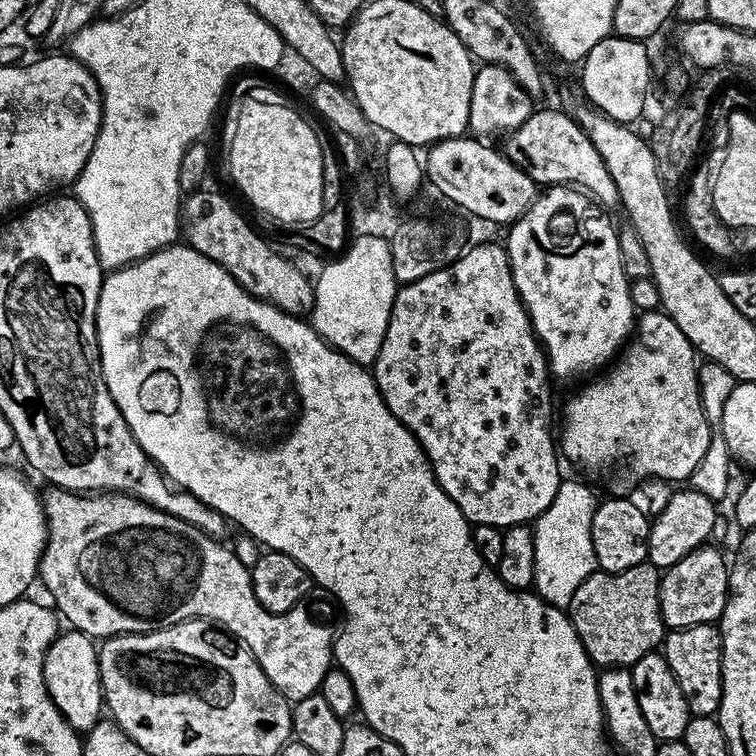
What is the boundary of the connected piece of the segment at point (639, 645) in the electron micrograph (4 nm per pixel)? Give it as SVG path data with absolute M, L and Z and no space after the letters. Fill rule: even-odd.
M647 562L621 572L597 570L574 590L574 598L566 611L593 664L601 669L631 666L638 658L661 647L666 635L660 613L661 575L661 569Z

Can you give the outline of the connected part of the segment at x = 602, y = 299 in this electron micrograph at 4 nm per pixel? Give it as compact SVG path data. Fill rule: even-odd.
M548 186L543 189L542 194L537 195L534 203L525 210L507 229L508 240L506 247L508 250L508 261L510 270L514 278L514 286L518 290L520 300L524 303L524 309L528 311L528 316L532 320L532 329L536 331L536 336L540 344L544 347L544 355L548 358L548 366L553 377L564 380L567 376L584 376L599 373L607 369L609 365L617 359L618 353L628 343L634 332L634 321L638 312L632 305L632 289L628 276L624 273L622 266L622 254L620 253L620 233L617 225L612 225L612 220L601 205L592 199L589 193L576 186Z

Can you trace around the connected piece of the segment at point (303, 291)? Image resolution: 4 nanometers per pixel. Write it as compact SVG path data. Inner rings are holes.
M192 190L183 197L180 205L180 223L182 236L189 248L198 250L198 254L206 254L218 266L222 266L233 278L241 284L247 292L258 300L266 300L283 312L291 316L303 317L311 313L314 299L314 284L303 276L302 271L275 247L273 249L250 225L244 221L244 216L220 192L204 192L205 190Z

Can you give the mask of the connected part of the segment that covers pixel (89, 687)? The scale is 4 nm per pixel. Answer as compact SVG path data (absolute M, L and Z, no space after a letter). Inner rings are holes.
M75 630L61 631L48 647L44 659L44 681L54 706L58 706L58 710L68 719L68 725L77 733L87 733L101 719L104 689L100 687L100 662L93 637Z

